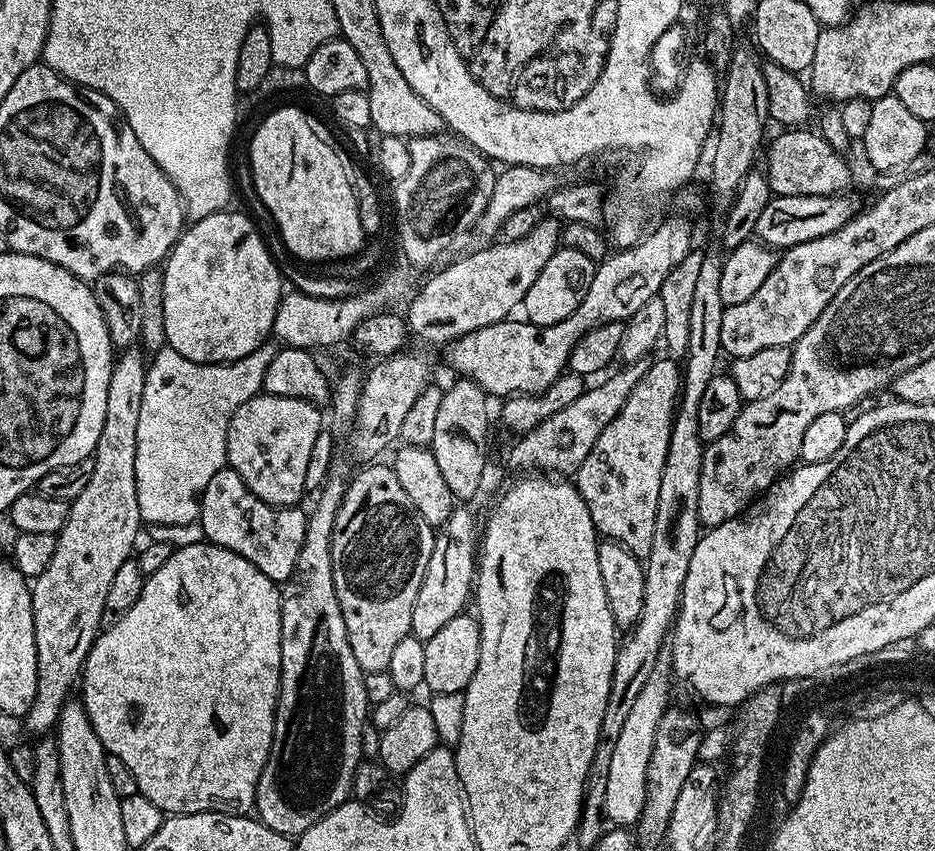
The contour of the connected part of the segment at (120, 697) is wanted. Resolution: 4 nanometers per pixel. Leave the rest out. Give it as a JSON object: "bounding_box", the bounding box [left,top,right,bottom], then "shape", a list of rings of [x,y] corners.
{"bounding_box":[78,542,282,816],"shape":[[[199,542],[177,547],[172,556],[153,576],[147,577],[141,596],[123,615],[117,615],[112,624],[103,629],[92,643],[84,663],[84,671],[78,681],[78,696],[82,701],[94,734],[102,742],[105,752],[114,758],[122,758],[130,774],[138,782],[139,795],[150,798],[154,806],[174,816],[199,812],[227,812],[248,814],[255,805],[255,790],[260,775],[271,753],[274,734],[276,699],[279,696],[279,630],[281,629],[282,592],[277,581],[270,579],[246,558],[216,544]]]}

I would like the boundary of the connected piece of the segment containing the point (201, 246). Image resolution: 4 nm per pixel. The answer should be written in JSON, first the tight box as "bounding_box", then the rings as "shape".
{"bounding_box":[164,210,282,364],"shape":[[[225,210],[189,223],[168,254],[164,271],[164,336],[167,347],[199,364],[233,364],[258,350],[269,337],[282,299],[282,277],[260,232],[240,212]]]}

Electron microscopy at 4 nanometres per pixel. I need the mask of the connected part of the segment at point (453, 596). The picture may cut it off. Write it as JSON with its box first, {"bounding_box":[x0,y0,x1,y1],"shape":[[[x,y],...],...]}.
{"bounding_box":[410,506,478,640],"shape":[[[468,506],[453,507],[448,521],[436,532],[434,550],[430,554],[430,566],[426,578],[422,578],[422,586],[418,590],[418,598],[414,598],[414,614],[410,614],[412,623],[411,635],[420,640],[429,640],[450,622],[450,618],[461,615],[465,611],[464,603],[469,603],[470,593],[474,588],[474,580],[470,575],[478,567],[478,526],[476,516]]]}

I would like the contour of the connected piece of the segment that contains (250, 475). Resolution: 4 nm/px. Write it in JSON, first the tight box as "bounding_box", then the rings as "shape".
{"bounding_box":[227,394,322,508],"shape":[[[267,394],[250,398],[234,410],[228,423],[227,467],[234,469],[262,502],[276,508],[299,505],[300,499],[306,496],[304,487],[310,453],[322,431],[320,412],[309,400]]]}

